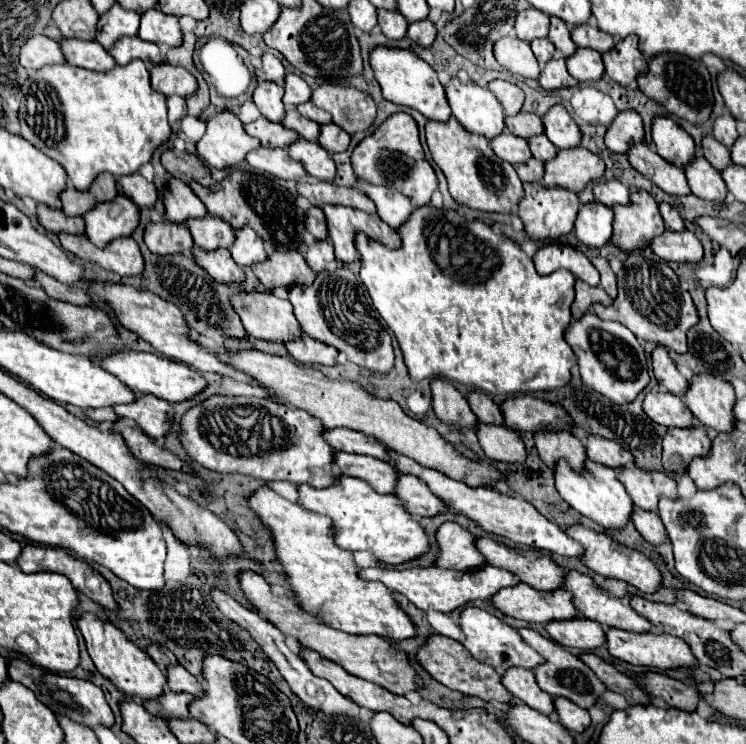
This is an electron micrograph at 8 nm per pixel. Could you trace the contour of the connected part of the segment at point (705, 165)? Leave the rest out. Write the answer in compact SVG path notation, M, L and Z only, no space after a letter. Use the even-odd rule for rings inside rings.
M697 156L687 168L685 174L689 178L689 188L695 196L711 202L723 202L727 196L727 186L721 174L703 158Z

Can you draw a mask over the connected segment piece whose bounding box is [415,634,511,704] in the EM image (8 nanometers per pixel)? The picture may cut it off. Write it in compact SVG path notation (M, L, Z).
M429 634L425 644L417 650L415 658L437 682L445 684L451 690L459 690L469 696L479 696L485 702L489 700L499 700L503 704L511 702L511 694L501 684L501 672L487 664L479 664L477 660L473 660L467 654L467 650L453 638L447 638L443 634Z

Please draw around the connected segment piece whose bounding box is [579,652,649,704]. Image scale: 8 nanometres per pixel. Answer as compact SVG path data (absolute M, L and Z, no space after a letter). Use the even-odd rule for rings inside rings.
M583 652L583 654L579 654L579 658L595 672L595 676L599 676L599 680L609 690L623 694L629 704L649 704L649 696L639 688L639 684L633 678L621 674L611 664L607 664L605 660L601 660L599 656L595 656L591 652Z

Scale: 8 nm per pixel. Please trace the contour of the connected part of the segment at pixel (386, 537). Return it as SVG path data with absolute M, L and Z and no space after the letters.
M339 476L327 488L311 488L307 484L297 486L299 506L333 520L333 540L343 550L365 550L377 556L385 564L401 564L405 560L413 560L427 552L429 542L417 520L413 520L407 510L399 504L395 496L377 494L365 480Z

